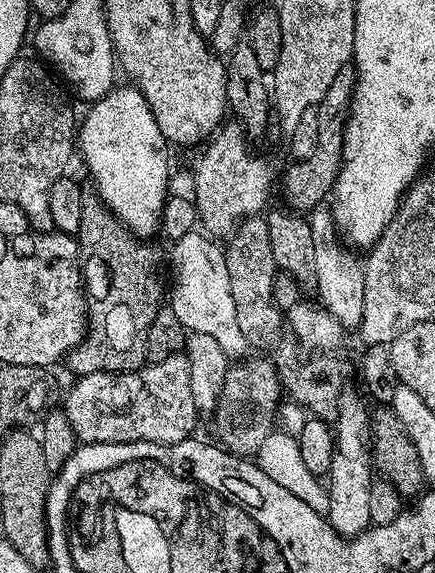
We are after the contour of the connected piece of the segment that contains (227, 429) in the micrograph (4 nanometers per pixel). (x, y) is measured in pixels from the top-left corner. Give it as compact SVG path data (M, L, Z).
M260 359L253 363L246 362L241 362L241 367L229 366L214 404L214 416L219 446L233 455L252 457L259 451L267 435L274 431L274 416L282 399L282 384L275 366L268 364L267 367Z

